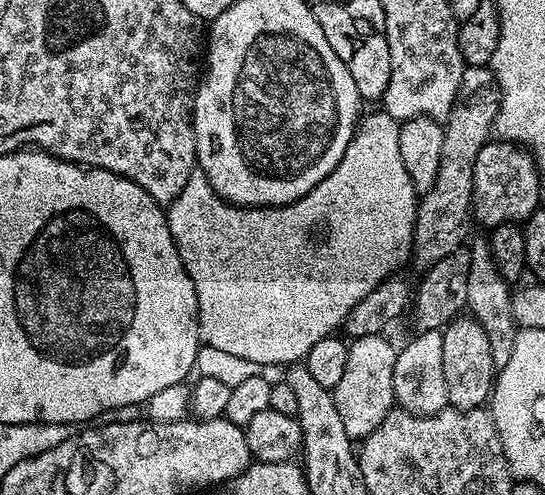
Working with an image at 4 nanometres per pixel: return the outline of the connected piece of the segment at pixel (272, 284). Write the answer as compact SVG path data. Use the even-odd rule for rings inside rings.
M377 110L370 116L362 115L358 119L357 127L353 130L353 137L335 170L319 182L303 198L299 198L293 204L280 204L277 208L241 208L237 204L228 204L214 192L207 178L195 170L191 178L187 178L187 186L179 193L172 204L168 205L167 215L171 238L179 250L179 258L195 286L197 295L197 309L199 310L199 326L201 327L201 342L207 346L215 346L227 354L235 354L235 358L247 358L247 362L255 362L258 366L265 364L285 364L291 366L296 362L304 361L305 356L315 346L315 342L323 342L323 338L334 335L344 325L349 317L349 311L375 286L379 286L384 280L389 279L398 271L404 260L410 259L413 251L413 220L411 209L415 204L413 183L403 166L403 158L399 158L399 124L383 110Z

